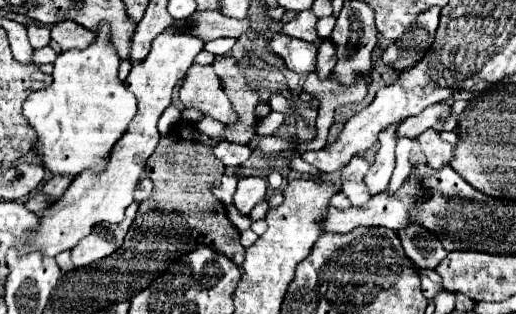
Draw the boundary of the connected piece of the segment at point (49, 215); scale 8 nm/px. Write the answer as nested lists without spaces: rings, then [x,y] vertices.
[[[189,19],[175,21],[167,31],[159,33],[153,39],[149,55],[143,61],[139,61],[139,65],[133,65],[125,85],[137,97],[137,109],[139,109],[137,115],[131,119],[127,133],[123,133],[123,137],[113,145],[105,169],[101,173],[83,171],[61,195],[61,199],[43,213],[31,249],[55,257],[65,249],[73,249],[79,243],[79,239],[89,235],[89,231],[97,223],[103,221],[119,223],[125,219],[125,209],[133,203],[133,191],[141,179],[139,175],[145,167],[145,161],[155,151],[161,139],[157,131],[157,119],[171,105],[173,87],[185,77],[187,69],[193,65],[193,59],[201,53],[205,45],[201,37],[195,37],[189,31],[191,31]]]

